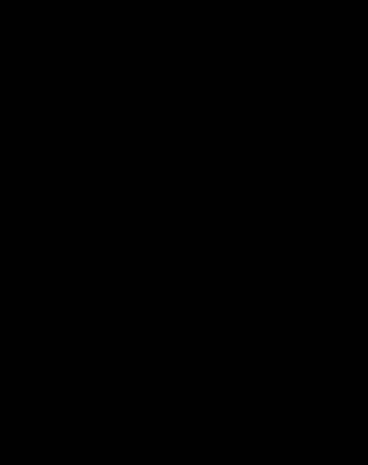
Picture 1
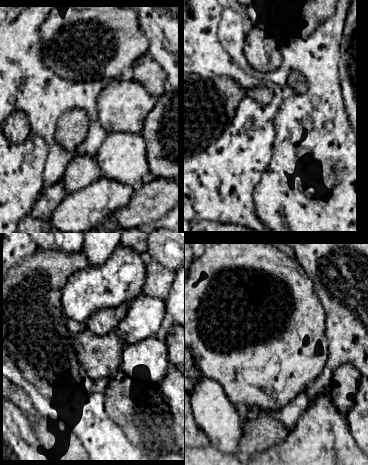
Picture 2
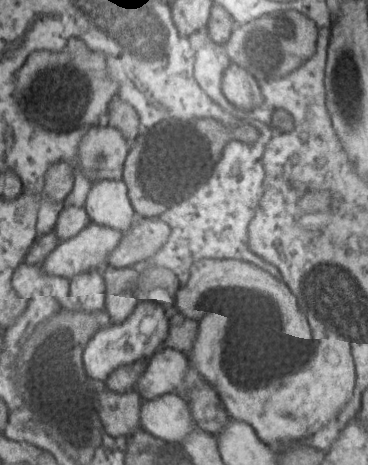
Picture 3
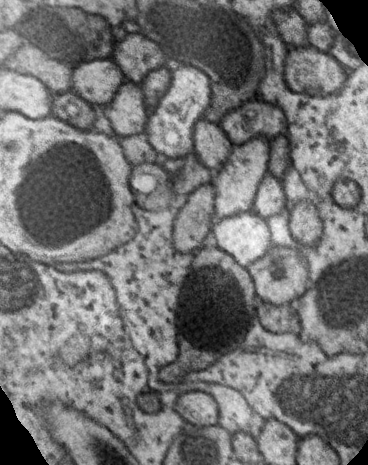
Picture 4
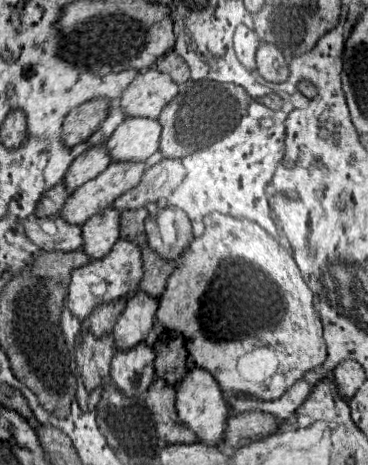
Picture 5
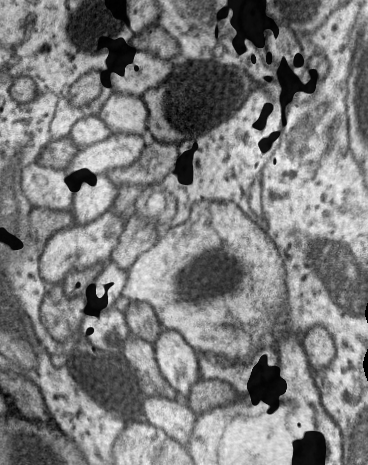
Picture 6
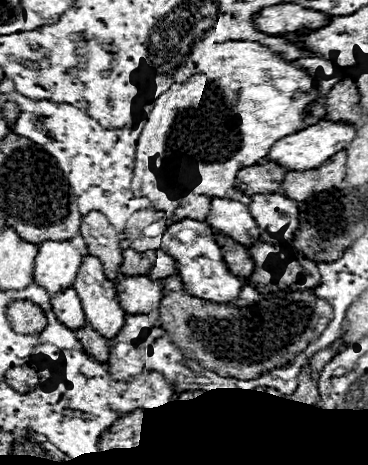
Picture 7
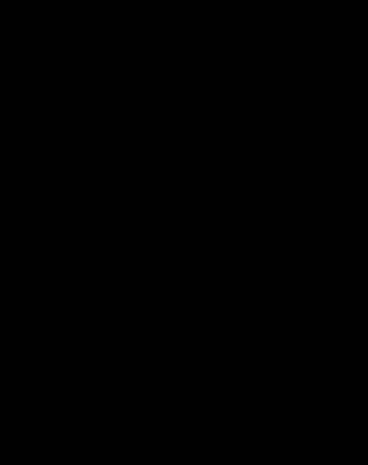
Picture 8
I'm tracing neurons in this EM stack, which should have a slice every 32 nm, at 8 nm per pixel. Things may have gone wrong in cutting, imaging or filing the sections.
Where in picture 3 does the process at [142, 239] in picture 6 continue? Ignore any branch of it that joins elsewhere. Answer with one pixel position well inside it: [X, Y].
[182, 332]

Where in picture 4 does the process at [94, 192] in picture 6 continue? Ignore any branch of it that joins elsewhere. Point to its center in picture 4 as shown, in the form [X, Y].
[212, 147]

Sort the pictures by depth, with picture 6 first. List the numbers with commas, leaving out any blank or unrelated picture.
6, 5, 7, 2, 3, 4

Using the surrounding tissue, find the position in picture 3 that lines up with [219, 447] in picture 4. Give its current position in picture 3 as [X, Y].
[243, 41]

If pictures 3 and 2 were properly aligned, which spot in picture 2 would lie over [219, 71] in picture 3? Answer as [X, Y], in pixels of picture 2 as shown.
[242, 32]

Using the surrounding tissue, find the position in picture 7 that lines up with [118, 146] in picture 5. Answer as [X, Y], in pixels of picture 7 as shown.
[57, 282]

